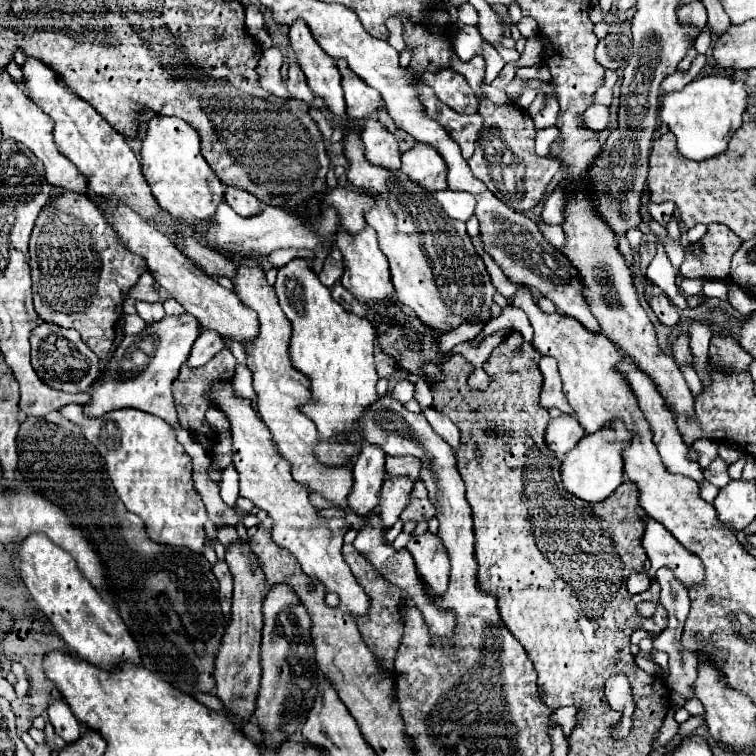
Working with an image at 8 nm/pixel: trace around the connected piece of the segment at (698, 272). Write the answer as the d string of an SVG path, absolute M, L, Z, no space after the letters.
M710 224L704 244L704 260L696 260L690 250L686 250L684 264L680 266L680 272L686 278L712 278L712 280L726 280L730 272L730 260L732 254L740 248L742 240L722 224Z

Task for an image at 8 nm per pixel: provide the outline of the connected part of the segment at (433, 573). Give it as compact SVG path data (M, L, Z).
M426 530L424 534L410 540L406 548L416 562L418 574L428 584L428 590L434 596L442 596L448 588L450 574L450 558L442 540L434 532Z

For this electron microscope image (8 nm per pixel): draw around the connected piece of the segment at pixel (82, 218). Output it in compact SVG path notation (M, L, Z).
M64 192L52 204L46 204L36 218L36 226L30 236L30 268L34 308L38 316L44 322L78 330L82 340L98 354L98 358L108 360L116 338L116 324L122 316L122 300L146 270L146 260L132 254L118 242L118 236L104 220L104 214L98 212L98 208L84 194Z

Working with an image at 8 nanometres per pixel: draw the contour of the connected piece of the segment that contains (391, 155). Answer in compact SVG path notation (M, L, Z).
M366 120L362 130L362 142L364 142L364 156L370 164L386 168L386 170L398 170L400 168L400 150L396 138L382 128L378 120Z

